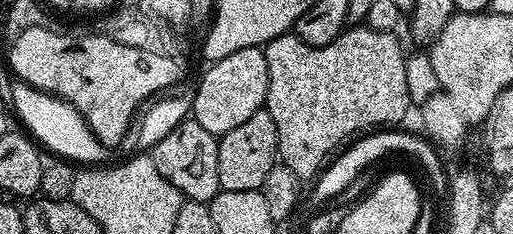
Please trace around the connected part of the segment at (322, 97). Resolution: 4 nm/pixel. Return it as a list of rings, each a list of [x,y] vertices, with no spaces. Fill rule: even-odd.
[[[355,25],[324,47],[305,45],[293,33],[278,35],[263,47],[269,73],[265,109],[269,117],[273,117],[273,125],[277,125],[282,166],[291,170],[298,179],[314,180],[324,170],[342,139],[350,140],[368,129],[387,129],[402,124],[399,122],[406,117],[407,110],[412,110],[405,79],[408,56],[403,53],[397,36],[390,31],[375,31],[366,25]]]

